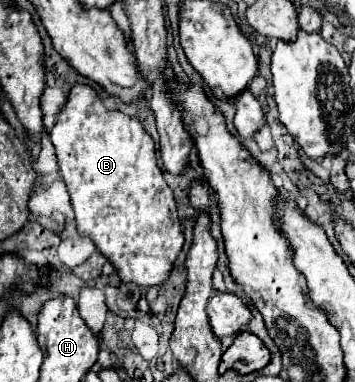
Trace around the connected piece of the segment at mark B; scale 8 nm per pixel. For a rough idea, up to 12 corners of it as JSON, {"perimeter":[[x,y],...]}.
{"perimeter":[[76,85],[50,131],[78,233],[122,283],[184,245],[152,137]]}

